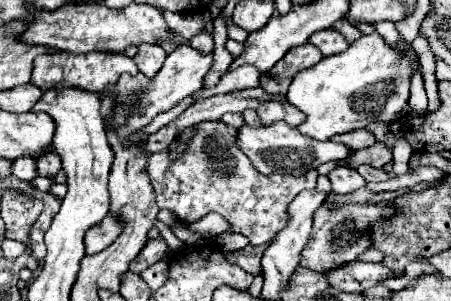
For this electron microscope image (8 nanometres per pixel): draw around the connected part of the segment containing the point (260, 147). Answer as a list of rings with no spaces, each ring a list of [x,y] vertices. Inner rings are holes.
[[[280,122],[280,124],[272,124],[272,126],[262,126],[262,128],[250,128],[250,126],[242,126],[238,130],[238,146],[246,152],[246,156],[252,160],[254,168],[262,174],[272,174],[272,172],[280,172],[280,174],[292,174],[292,176],[302,176],[308,170],[318,168],[324,162],[330,160],[346,160],[354,154],[352,148],[348,148],[346,144],[338,144],[338,142],[318,142],[312,140],[310,136],[300,134],[296,128]]]

